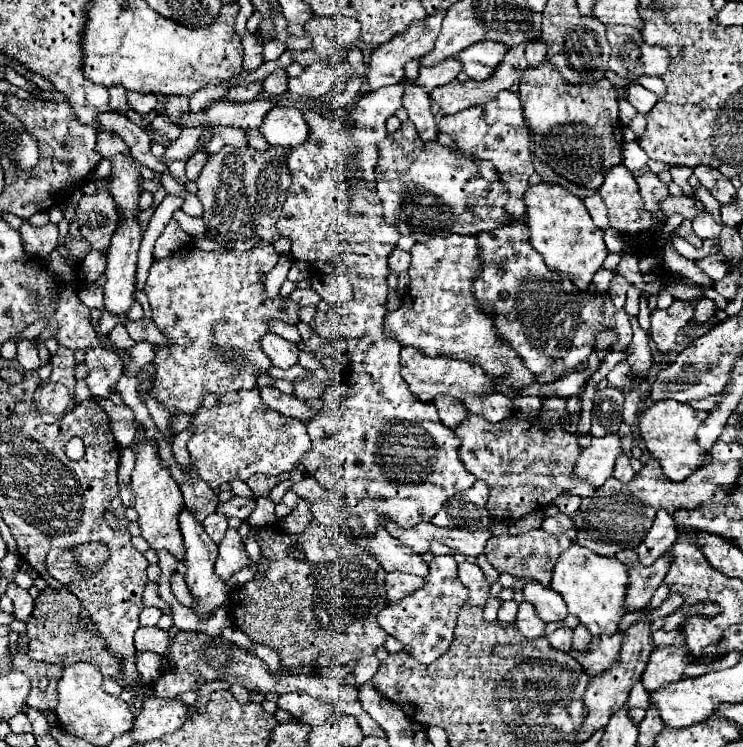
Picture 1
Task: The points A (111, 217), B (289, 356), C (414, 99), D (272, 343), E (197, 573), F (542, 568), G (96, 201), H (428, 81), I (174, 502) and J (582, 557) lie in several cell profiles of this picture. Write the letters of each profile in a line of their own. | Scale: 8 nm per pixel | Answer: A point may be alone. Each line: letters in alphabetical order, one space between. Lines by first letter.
A G
B D
C
E
F
H
I
J

